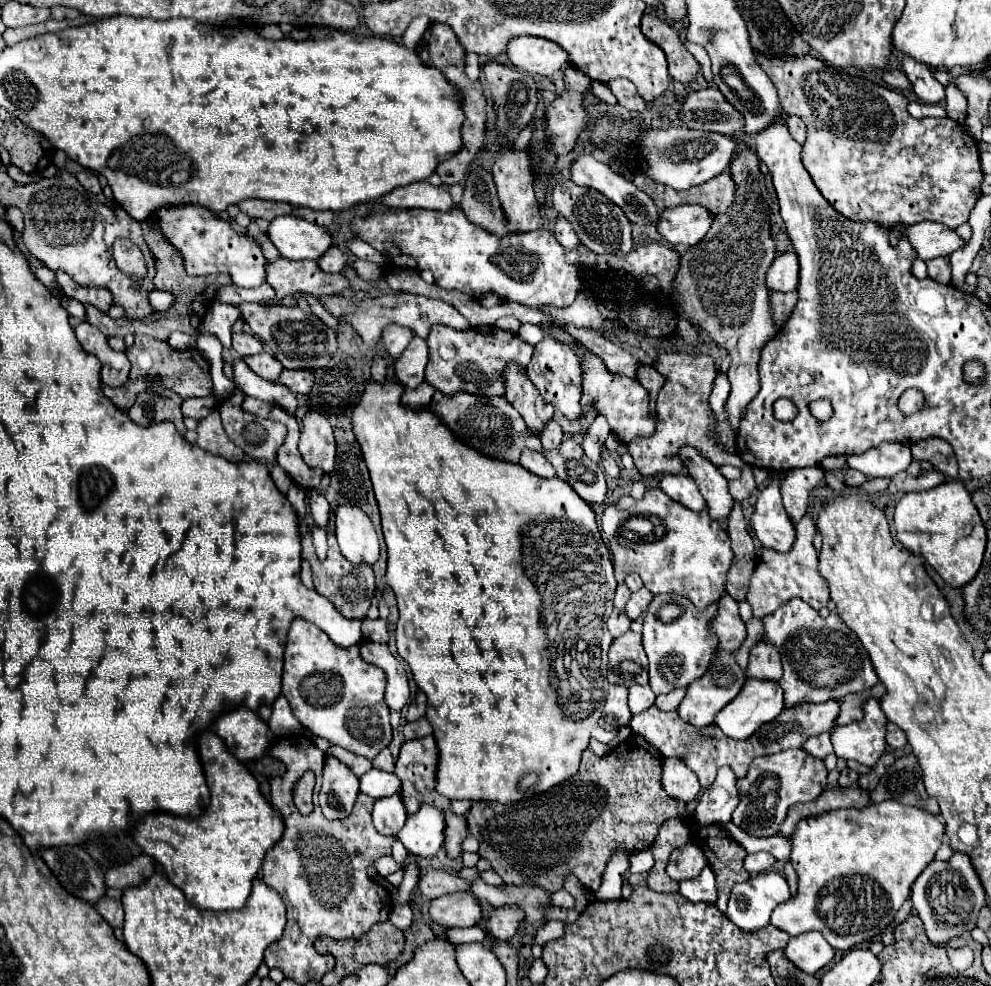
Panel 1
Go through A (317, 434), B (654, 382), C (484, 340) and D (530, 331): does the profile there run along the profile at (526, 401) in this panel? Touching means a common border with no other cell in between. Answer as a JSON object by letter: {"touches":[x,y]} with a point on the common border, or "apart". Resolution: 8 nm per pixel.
{"A":"apart","B":"apart","C":{"touches":[502,370]},"D":"apart"}

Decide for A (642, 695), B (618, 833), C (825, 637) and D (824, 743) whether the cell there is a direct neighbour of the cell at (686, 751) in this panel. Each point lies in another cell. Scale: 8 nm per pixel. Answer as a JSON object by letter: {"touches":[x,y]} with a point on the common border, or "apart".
{"A":{"touches":[643,709]},"B":{"touches":[649,743]},"C":{"touches":[813,701]},"D":{"touches":[781,751]}}

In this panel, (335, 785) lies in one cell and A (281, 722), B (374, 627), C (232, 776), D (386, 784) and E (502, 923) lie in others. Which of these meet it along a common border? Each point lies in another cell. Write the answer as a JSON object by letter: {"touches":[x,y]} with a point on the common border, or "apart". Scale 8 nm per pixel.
{"A":"apart","B":"apart","C":"apart","D":{"touches":[359,785]},"E":"apart"}

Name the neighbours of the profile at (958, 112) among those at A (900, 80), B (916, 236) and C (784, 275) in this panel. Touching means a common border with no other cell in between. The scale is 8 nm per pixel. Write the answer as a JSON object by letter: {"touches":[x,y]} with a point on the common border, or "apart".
{"A":"apart","B":"apart","C":"apart"}

